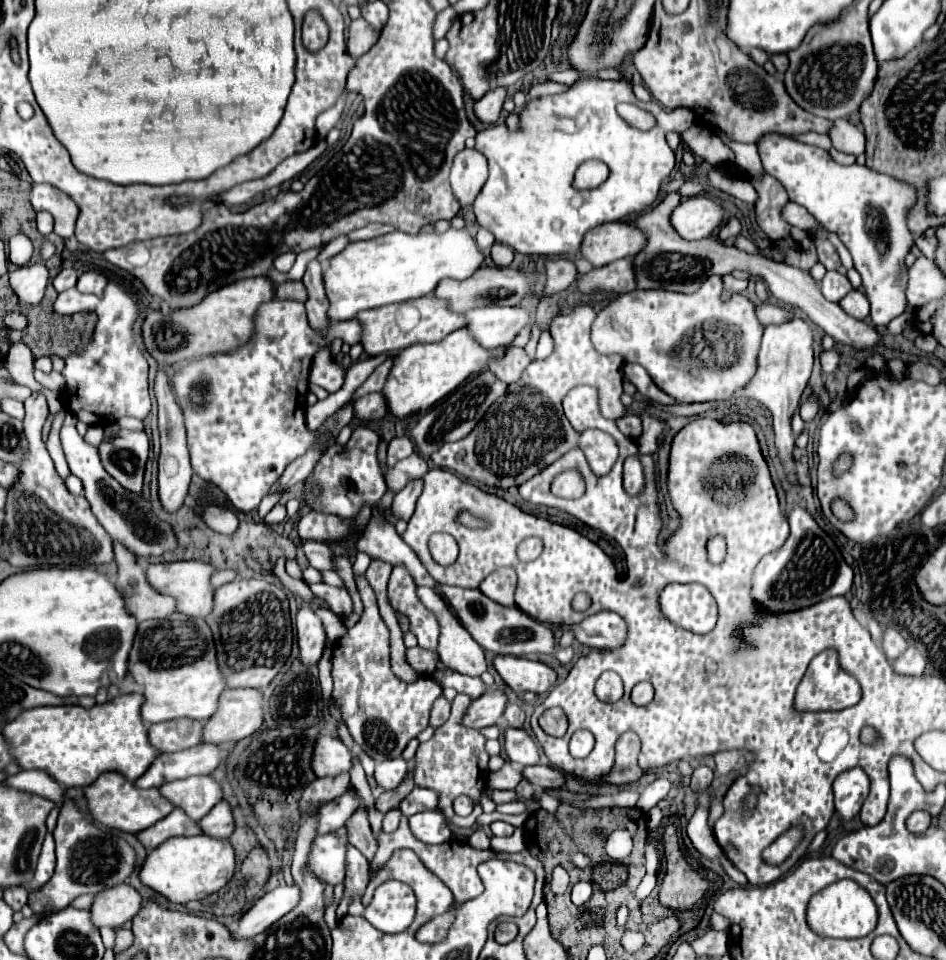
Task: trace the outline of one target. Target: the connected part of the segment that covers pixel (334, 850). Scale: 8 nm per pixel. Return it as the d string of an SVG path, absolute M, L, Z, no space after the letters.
M336 834L318 836L306 862L308 872L324 884L336 886L344 880L344 854L344 840L340 840Z

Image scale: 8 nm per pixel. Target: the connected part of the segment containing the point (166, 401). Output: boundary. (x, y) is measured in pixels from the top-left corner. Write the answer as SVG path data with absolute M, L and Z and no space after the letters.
M158 370L156 382L154 382L154 392L158 400L158 430L160 430L160 460L158 460L158 484L160 484L160 500L168 512L174 512L182 506L184 498L188 496L188 486L192 478L192 468L190 468L190 456L186 448L186 430L184 430L184 416L180 406L174 400L174 392L168 384L168 378L164 370Z

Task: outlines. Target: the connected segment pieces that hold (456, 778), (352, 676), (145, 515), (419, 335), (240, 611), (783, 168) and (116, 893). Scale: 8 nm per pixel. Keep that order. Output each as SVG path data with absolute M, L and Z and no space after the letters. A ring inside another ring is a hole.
M458 694L456 700L452 702L452 714L450 714L448 722L434 732L432 740L418 746L418 752L414 758L414 782L416 782L416 786L430 788L430 790L438 792L438 810L446 816L446 820L450 824L454 824L458 828L472 828L476 818L482 814L482 808L478 806L478 798L480 798L482 790L486 788L486 780L488 780L488 754L484 750L486 738L480 734L480 730L464 728L460 724L462 714L470 702L472 702L470 696ZM462 794L474 802L474 810L466 818L458 816L452 808L454 798L458 798Z
M364 576L356 578L362 592L364 614L348 628L348 632L334 642L332 652L332 702L340 710L340 718L346 724L354 742L372 758L388 760L398 758L406 744L416 738L426 726L434 700L442 696L442 688L428 676L420 676L418 682L406 684L398 680L390 670L390 632L378 612L374 590Z
M74 414L64 416L64 424L60 428L60 442L62 442L72 474L82 480L86 500L90 502L94 516L104 526L104 530L110 534L110 538L114 542L122 542L134 556L142 556L142 558L154 558L154 556L162 556L166 552L176 550L178 538L170 522L160 520L152 512L150 500L144 500L142 496L128 492L102 468L98 448L84 442L84 438L76 432L76 422L78 420L74 418Z
M434 296L416 298L414 302L400 302L394 306L382 306L374 310L366 310L354 320L362 326L360 344L368 356L378 356L388 350L404 350L412 344L426 344L426 342L440 342L450 332L462 328L466 324L462 314L454 314L448 310L448 304Z
M232 580L214 592L214 610L206 616L206 624L214 634L218 650L218 666L226 678L228 688L266 688L282 670L292 650L292 624L288 612L288 598L276 584L264 580Z
M766 134L758 142L758 152L762 158L764 170L774 176L788 192L790 200L804 206L828 232L836 232L844 246L850 250L854 258L854 268L862 276L864 292L870 300L870 318L876 328L886 326L890 320L900 316L906 310L906 276L900 276L904 270L904 258L910 252L914 244L914 236L906 226L906 216L910 208L916 204L916 188L906 186L906 182L898 182L896 178L890 178L886 174L878 174L876 170L870 170L860 164L842 166L834 162L830 152L824 152L822 148L794 142L792 136L780 136L780 134Z
M112 886L110 890L102 890L102 894L94 896L90 906L90 920L96 928L120 928L130 922L140 910L140 894L128 886Z

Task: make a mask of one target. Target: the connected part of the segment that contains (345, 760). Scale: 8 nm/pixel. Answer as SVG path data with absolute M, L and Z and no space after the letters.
M318 734L312 766L316 776L334 776L334 774L350 770L352 756L340 738Z

